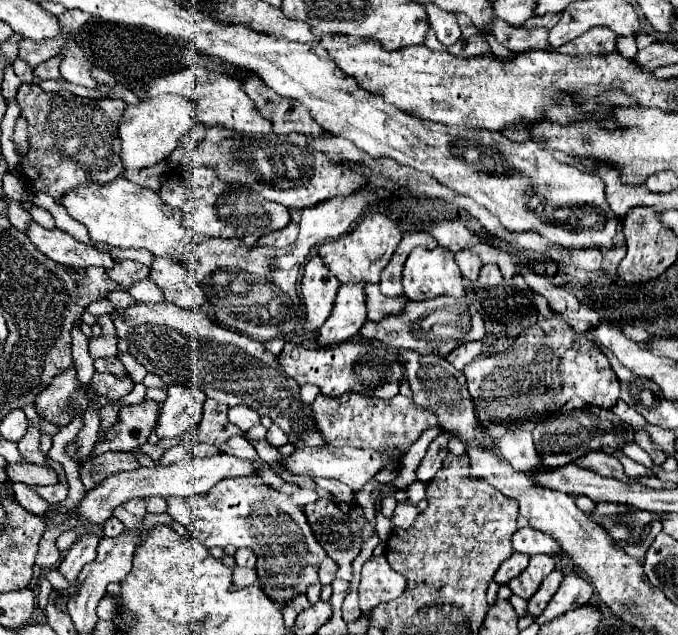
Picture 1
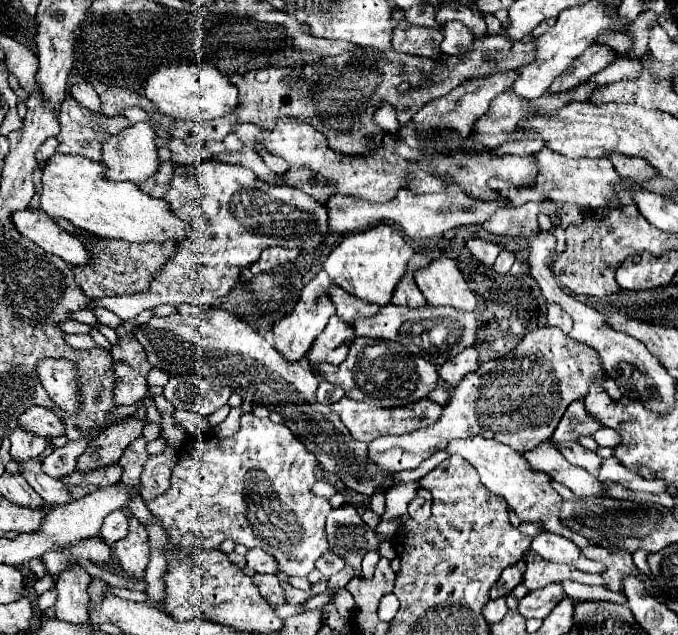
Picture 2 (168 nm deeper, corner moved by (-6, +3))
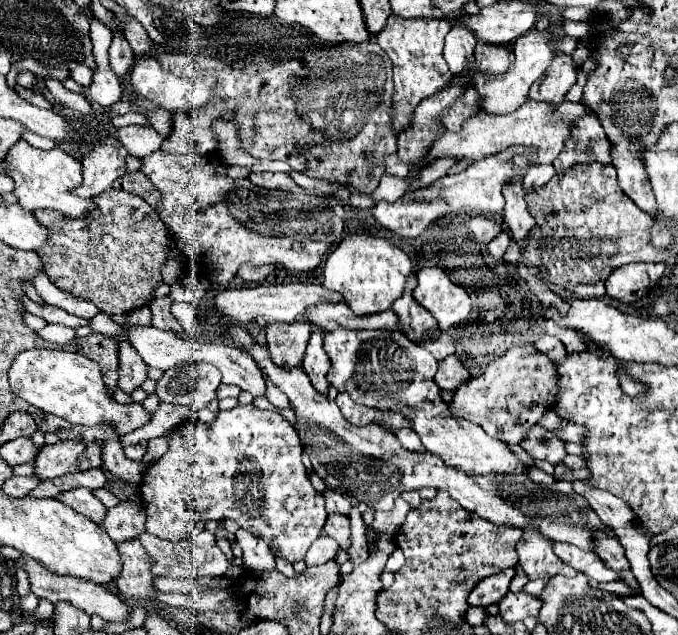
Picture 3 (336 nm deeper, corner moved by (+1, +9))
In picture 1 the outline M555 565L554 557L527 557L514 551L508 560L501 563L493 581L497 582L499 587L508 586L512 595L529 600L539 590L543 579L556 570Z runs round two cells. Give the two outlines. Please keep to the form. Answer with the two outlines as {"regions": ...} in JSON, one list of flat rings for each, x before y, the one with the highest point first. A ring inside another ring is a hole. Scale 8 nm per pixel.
{"regions":[[[514,551,508,560,504,560,501,563,501,567,497,570,493,581,497,582,497,585,506,585,513,577,517,577,529,564,530,557,522,555,520,552]],[[551,556,530,557,527,568,517,577,513,577,506,586,510,588,512,595,529,600,539,590,543,579,556,570,555,565,554,557]]]}

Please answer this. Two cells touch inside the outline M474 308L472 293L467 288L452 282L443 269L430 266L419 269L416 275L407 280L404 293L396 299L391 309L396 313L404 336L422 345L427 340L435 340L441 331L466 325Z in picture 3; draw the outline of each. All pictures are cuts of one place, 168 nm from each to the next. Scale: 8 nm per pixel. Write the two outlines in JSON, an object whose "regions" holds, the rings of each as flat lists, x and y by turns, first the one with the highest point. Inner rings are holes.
{"regions":[[[435,266,419,269,416,276,413,297,436,319,441,331,466,325,475,308,472,293,467,288,456,285,443,269]],[[413,275,405,285,404,293,396,299,392,308,398,318,398,325,402,333,408,340,416,344,423,344,427,340,435,340,441,332,438,322,433,319,424,307,413,297,413,292,417,286,417,276]]]}

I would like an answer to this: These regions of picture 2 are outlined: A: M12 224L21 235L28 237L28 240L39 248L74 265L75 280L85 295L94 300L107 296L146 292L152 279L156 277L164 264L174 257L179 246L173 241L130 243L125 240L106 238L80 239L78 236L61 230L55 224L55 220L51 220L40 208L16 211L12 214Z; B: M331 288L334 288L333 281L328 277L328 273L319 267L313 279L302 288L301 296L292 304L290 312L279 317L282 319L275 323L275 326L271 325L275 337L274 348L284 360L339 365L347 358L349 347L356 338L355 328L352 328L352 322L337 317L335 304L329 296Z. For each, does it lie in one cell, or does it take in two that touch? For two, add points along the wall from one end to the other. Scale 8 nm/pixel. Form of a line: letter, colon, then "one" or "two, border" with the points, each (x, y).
A: two, border (83, 239), (82, 242), (90, 253), (92, 260), (89, 264), (74, 266)
B: two, border (335, 314), (326, 322), (312, 342), (304, 358), (305, 360)

